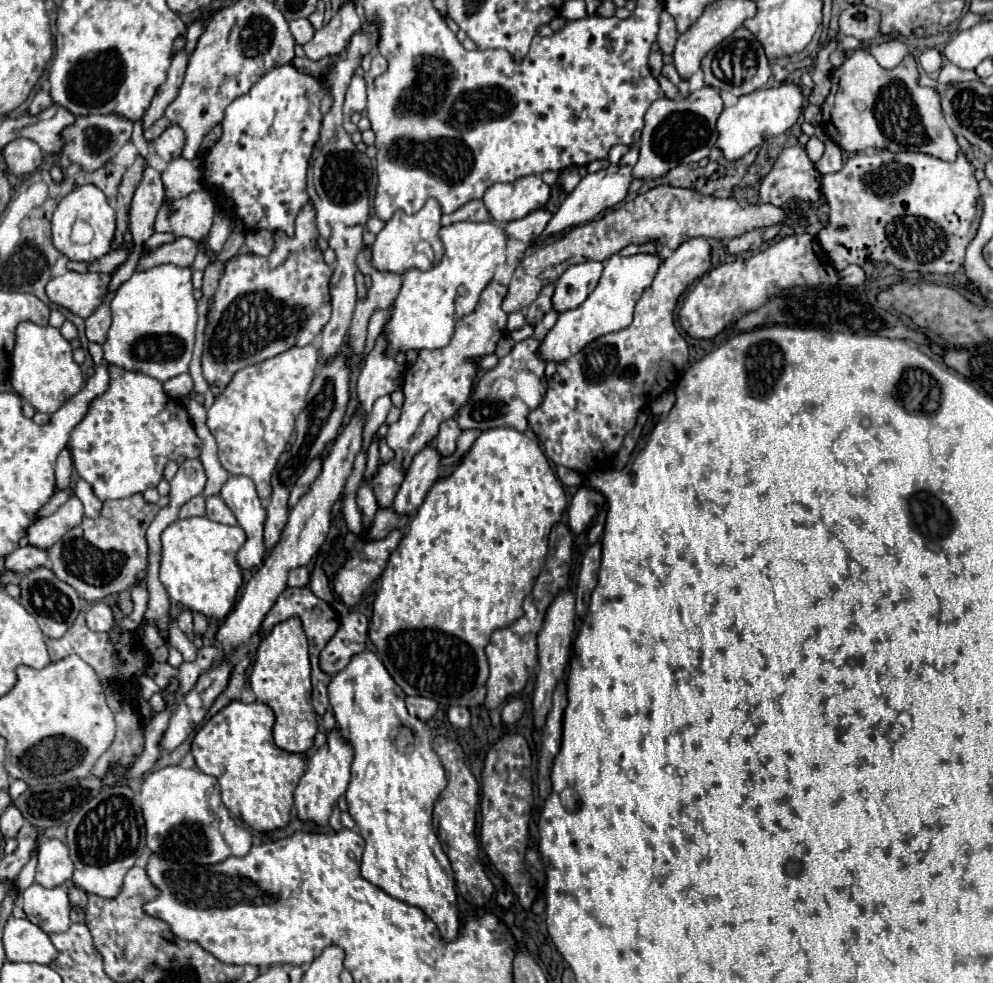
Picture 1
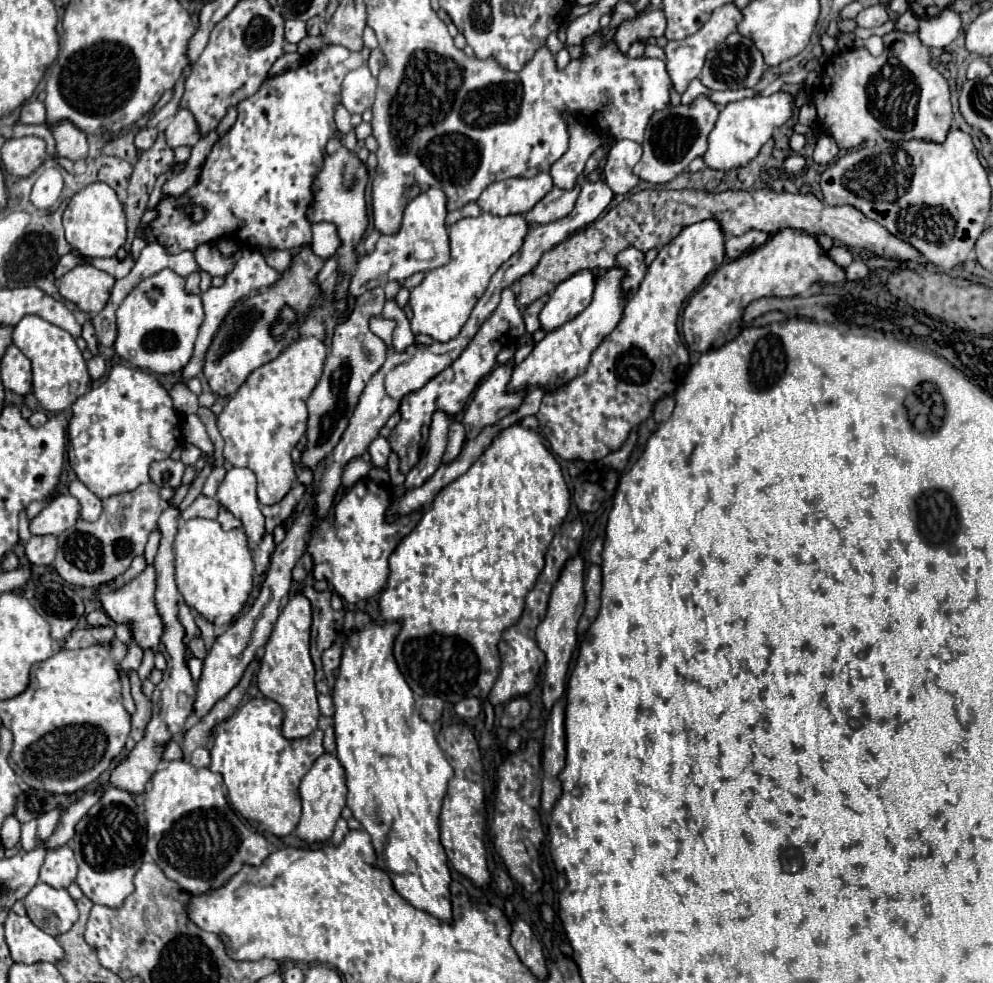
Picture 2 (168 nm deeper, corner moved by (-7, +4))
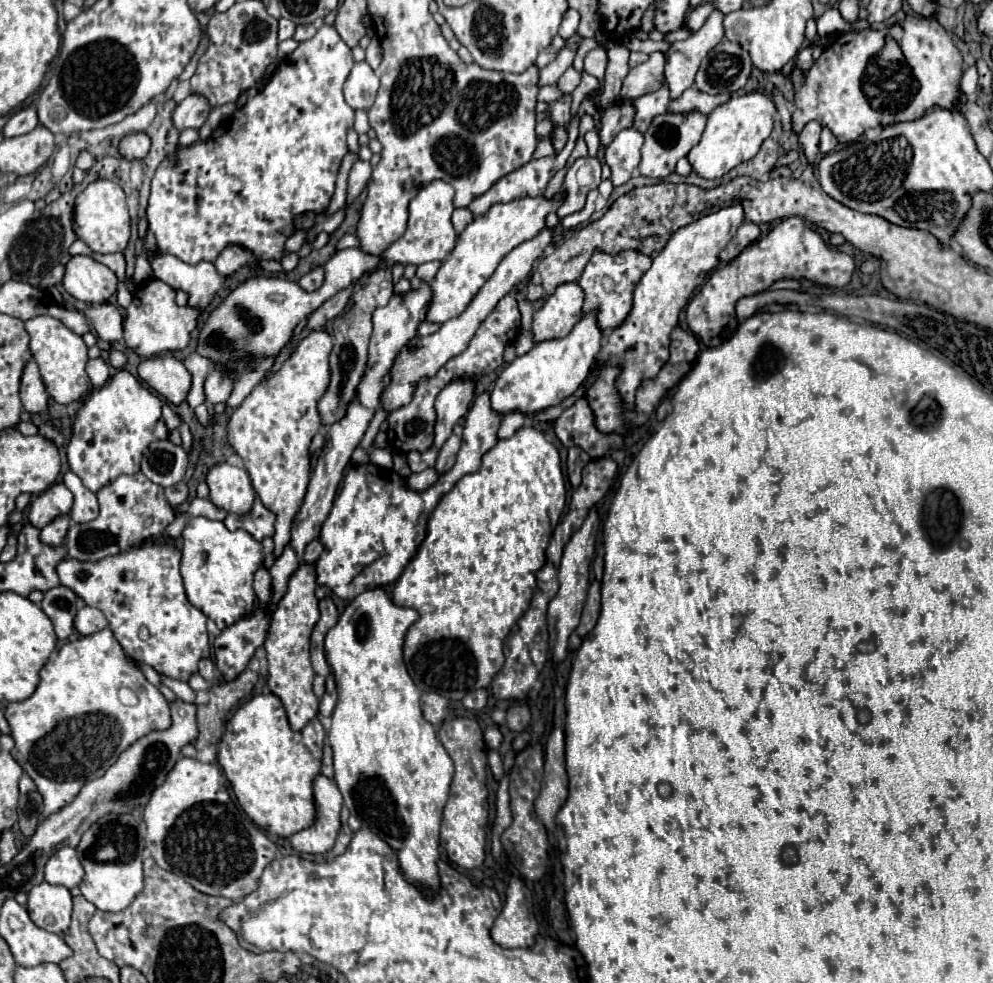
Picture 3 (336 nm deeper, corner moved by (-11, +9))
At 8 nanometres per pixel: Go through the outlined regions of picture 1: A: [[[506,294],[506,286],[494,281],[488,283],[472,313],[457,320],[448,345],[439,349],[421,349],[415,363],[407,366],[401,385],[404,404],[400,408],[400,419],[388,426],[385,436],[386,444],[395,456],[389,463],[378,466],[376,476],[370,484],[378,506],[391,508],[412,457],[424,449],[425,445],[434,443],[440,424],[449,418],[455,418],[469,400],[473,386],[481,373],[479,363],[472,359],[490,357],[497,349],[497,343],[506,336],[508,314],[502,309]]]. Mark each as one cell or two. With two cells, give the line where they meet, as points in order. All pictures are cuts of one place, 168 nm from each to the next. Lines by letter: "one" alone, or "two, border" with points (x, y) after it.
A: one

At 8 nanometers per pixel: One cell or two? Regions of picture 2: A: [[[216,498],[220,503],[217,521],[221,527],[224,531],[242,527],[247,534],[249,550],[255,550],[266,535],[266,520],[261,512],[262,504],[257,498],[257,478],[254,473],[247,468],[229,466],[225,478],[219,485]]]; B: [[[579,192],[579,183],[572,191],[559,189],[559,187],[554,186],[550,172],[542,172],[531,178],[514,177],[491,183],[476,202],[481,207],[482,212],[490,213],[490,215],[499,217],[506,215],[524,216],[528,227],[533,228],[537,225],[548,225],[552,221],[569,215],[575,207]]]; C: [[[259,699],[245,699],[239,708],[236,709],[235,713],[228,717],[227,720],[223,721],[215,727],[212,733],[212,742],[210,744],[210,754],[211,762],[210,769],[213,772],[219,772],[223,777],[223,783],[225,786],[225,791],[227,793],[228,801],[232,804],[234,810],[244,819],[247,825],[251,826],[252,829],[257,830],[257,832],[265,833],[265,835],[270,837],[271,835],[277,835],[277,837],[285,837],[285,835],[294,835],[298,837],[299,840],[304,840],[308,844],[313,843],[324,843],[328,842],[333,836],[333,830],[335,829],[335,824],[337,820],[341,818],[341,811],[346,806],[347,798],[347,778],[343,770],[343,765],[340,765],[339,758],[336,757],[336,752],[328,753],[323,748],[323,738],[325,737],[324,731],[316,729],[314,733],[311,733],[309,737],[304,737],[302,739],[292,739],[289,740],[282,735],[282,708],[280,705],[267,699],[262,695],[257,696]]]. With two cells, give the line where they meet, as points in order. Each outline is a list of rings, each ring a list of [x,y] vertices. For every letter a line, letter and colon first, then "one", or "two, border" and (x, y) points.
A: two, border (220, 506), (227, 508), (237, 518), (241, 526)
B: two, border (553, 185), (538, 201), (524, 216)
C: two, border (325, 752), (312, 763), (300, 779), (298, 793), (301, 801), (301, 813), (294, 833)

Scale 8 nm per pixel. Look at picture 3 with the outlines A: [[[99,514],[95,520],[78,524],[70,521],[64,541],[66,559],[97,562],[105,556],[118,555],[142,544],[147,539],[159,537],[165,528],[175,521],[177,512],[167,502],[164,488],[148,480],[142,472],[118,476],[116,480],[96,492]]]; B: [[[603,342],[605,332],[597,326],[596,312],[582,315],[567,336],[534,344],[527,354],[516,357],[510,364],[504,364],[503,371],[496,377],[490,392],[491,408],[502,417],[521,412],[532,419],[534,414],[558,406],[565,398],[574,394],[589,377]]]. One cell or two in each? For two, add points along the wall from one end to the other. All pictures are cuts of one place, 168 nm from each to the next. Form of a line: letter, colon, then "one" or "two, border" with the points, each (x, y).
A: one
B: one

